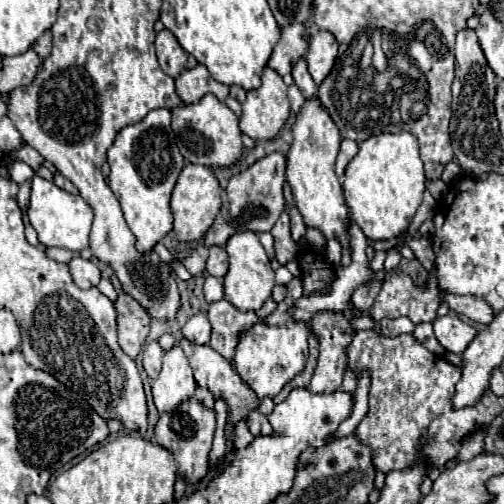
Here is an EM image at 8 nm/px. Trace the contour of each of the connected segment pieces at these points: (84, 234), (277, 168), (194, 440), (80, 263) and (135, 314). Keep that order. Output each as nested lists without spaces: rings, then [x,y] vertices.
[[[38,173],[32,177],[30,203],[28,203],[26,215],[28,215],[30,225],[36,229],[40,243],[44,243],[46,247],[64,247],[74,253],[88,247],[88,233],[92,225],[90,205],[80,195],[72,195],[56,187],[52,181],[42,179]]]
[[[270,153],[258,159],[254,165],[250,165],[246,171],[234,175],[226,187],[226,191],[230,191],[230,197],[226,197],[214,225],[204,235],[204,245],[224,247],[228,237],[240,231],[254,231],[254,233],[270,231],[280,213],[284,211],[284,195],[282,195],[284,181],[286,181],[286,159],[282,153]]]
[[[186,401],[180,403],[176,411],[162,413],[154,427],[156,441],[174,455],[178,463],[178,473],[182,473],[188,483],[196,483],[208,473],[208,455],[212,449],[214,431],[216,431],[216,411],[206,409],[198,401]]]
[[[74,257],[70,263],[70,273],[72,273],[72,279],[74,283],[80,287],[80,289],[90,289],[90,287],[96,287],[100,283],[100,269],[88,261],[88,259],[82,259],[82,257]]]
[[[118,293],[114,307],[118,315],[118,343],[134,359],[148,337],[150,315],[128,293]]]

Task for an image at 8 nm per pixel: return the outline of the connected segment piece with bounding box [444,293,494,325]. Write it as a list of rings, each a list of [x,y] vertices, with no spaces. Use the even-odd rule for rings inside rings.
[[[444,293],[444,301],[450,303],[450,309],[456,313],[464,313],[466,317],[470,317],[472,321],[480,321],[484,325],[488,325],[494,319],[494,311],[492,307],[474,295],[452,295],[452,293]]]

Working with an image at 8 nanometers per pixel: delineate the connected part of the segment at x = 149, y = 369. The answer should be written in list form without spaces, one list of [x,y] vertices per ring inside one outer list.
[[[156,341],[150,343],[150,345],[146,345],[146,349],[142,353],[142,367],[144,367],[144,371],[146,371],[146,375],[150,379],[156,379],[158,373],[160,373],[162,355],[164,355],[164,351],[160,349],[160,345]]]

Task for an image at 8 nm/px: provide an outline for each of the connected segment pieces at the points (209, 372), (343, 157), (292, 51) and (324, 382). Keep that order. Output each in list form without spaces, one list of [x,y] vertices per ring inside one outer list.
[[[184,337],[178,343],[184,349],[184,353],[186,353],[188,361],[190,361],[190,367],[194,369],[196,383],[200,387],[208,387],[214,393],[214,397],[224,397],[224,401],[228,403],[228,409],[230,409],[230,421],[232,423],[238,423],[240,419],[246,419],[248,411],[258,407],[256,393],[238,377],[238,373],[230,367],[230,363],[220,353],[216,353],[210,345],[196,345],[196,343],[190,343]]]
[[[344,139],[342,145],[340,145],[340,153],[338,153],[338,159],[336,159],[336,175],[342,177],[344,175],[344,169],[346,165],[350,163],[350,159],[358,153],[358,145],[354,141],[348,141]]]
[[[296,23],[296,25],[288,25],[282,29],[280,33],[280,41],[274,47],[268,65],[278,73],[278,75],[286,75],[290,73],[292,65],[306,53],[308,43],[302,39],[302,31],[304,25]]]
[[[318,311],[310,321],[310,329],[320,343],[318,365],[310,381],[310,391],[330,393],[342,385],[342,373],[348,363],[346,349],[356,331],[350,325],[348,315],[340,311]]]

